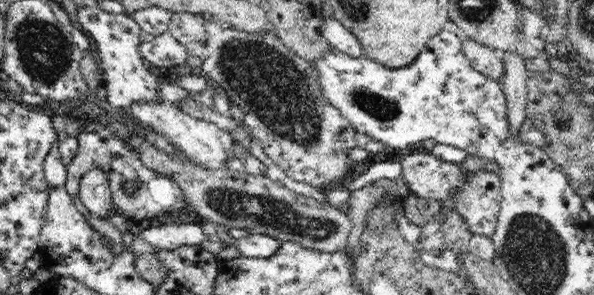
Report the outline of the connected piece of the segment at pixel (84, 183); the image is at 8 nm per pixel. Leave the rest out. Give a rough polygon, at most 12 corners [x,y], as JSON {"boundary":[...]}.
{"boundary":[[100,164],[82,175],[77,193],[95,217],[114,210]]}

